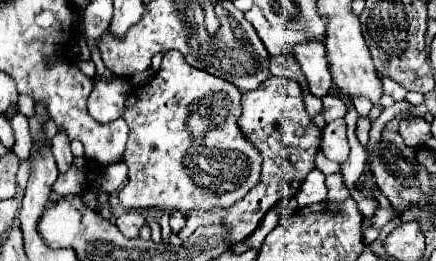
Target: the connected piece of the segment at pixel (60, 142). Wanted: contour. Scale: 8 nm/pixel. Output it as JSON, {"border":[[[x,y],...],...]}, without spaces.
{"border":[[[61,131],[53,137],[51,151],[55,155],[59,173],[65,173],[71,167],[71,163],[73,163],[73,155],[71,155],[71,149],[69,149],[69,139],[65,139],[65,135],[61,135]]]}

